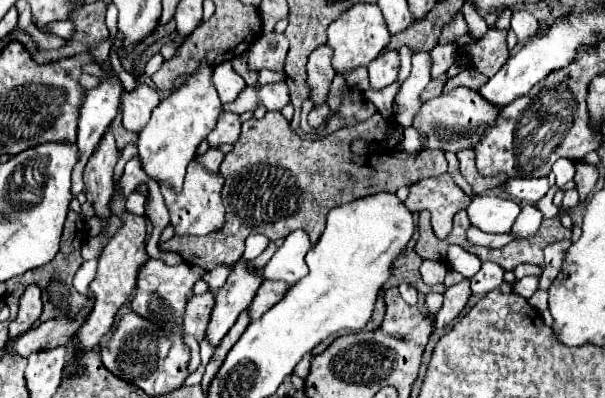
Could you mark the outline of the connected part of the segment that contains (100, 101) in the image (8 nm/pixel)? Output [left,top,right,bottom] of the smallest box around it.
[72,80,122,196]

